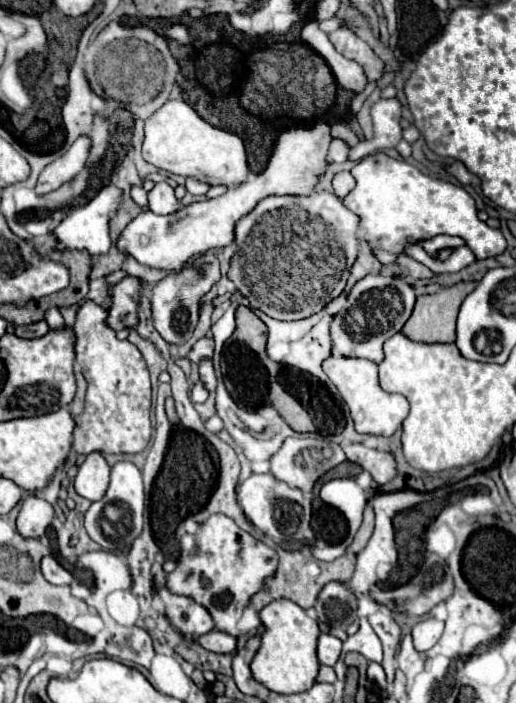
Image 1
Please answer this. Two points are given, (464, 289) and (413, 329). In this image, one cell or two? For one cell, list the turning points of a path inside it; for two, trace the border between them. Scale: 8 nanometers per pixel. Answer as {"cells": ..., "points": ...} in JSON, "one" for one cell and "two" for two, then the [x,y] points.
{"cells":"one","points":[[443,319]]}

